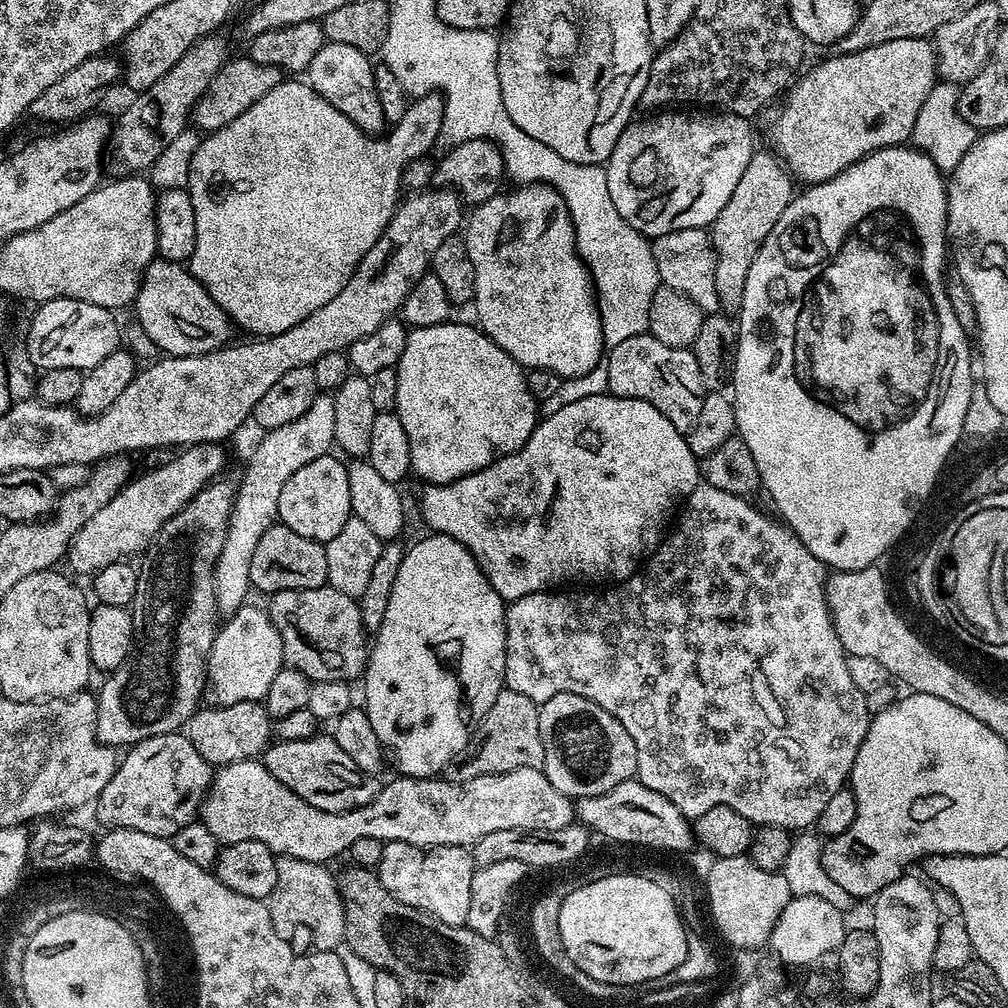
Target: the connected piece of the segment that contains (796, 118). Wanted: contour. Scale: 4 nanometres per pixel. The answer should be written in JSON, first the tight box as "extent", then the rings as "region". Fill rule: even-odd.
{"extent":[768,37,938,186],"region":[[[918,37],[897,38],[844,55],[832,54],[829,60],[814,65],[806,72],[787,89],[784,105],[773,118],[772,129],[768,132],[768,140],[772,143],[770,148],[776,159],[804,186],[834,178],[871,152],[907,145],[912,139],[918,110],[938,83],[936,49],[931,39]]]}

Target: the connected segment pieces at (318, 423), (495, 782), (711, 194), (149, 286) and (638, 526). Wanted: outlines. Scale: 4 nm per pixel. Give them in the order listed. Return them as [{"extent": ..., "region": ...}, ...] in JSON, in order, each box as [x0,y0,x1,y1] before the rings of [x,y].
[{"extent":[214,394,334,618],"region":[[[318,394],[314,398],[314,402],[310,406],[310,410],[306,410],[306,414],[302,414],[302,418],[294,418],[294,422],[286,422],[286,426],[278,426],[277,428],[267,429],[263,433],[264,436],[256,444],[256,449],[252,452],[252,457],[248,460],[248,465],[244,468],[244,477],[238,480],[238,487],[236,489],[236,497],[234,498],[234,506],[232,507],[232,513],[230,514],[230,522],[228,523],[228,529],[226,530],[226,542],[222,546],[222,554],[218,558],[216,563],[216,569],[214,570],[214,582],[216,583],[216,610],[217,613],[223,614],[225,617],[231,618],[244,607],[246,601],[249,599],[248,592],[252,588],[252,579],[250,578],[250,564],[251,559],[254,558],[254,550],[258,547],[258,542],[262,539],[262,534],[266,534],[266,530],[271,524],[277,523],[278,520],[278,494],[282,494],[282,486],[286,486],[286,478],[290,478],[290,474],[295,474],[301,466],[306,466],[306,462],[310,462],[314,458],[322,458],[329,455],[334,448],[334,402],[332,396],[328,394]]]},{"extent":[199,759,574,864],"region":[[[259,759],[239,760],[215,769],[208,794],[200,806],[199,819],[221,845],[253,840],[262,842],[262,846],[275,852],[277,857],[293,856],[315,864],[324,864],[342,855],[359,840],[410,842],[419,848],[435,848],[438,844],[470,846],[478,842],[478,838],[490,834],[490,830],[562,830],[562,826],[574,823],[573,801],[566,794],[554,790],[554,786],[550,786],[550,778],[546,778],[538,768],[519,768],[506,774],[474,778],[465,784],[452,784],[443,778],[423,780],[397,775],[395,779],[385,783],[374,802],[366,806],[349,812],[327,812],[318,810],[318,806],[310,806],[310,802],[298,798],[294,790],[282,786],[282,782],[278,782],[278,778],[274,778]]]},{"extent":[606,110,753,238],"region":[[[664,110],[659,114],[649,115],[652,116],[649,120],[637,119],[629,123],[608,159],[606,171],[610,199],[618,209],[618,214],[622,214],[622,218],[626,218],[626,222],[630,222],[630,226],[634,226],[634,230],[638,230],[643,236],[655,238],[674,230],[707,229],[718,218],[722,206],[729,201],[730,194],[741,181],[753,156],[749,117],[736,116],[733,112],[723,110],[688,111],[692,110]]]},{"extent":[135,258,234,356],"region":[[[157,258],[150,262],[140,278],[135,308],[141,330],[161,348],[161,353],[170,356],[206,354],[225,347],[233,339],[234,325],[222,306],[210,298],[184,264],[176,264],[173,260]]]},{"extent":[420,396,701,602],"region":[[[591,396],[579,402],[570,402],[570,406],[562,406],[558,414],[543,417],[537,423],[530,438],[514,454],[501,456],[490,466],[477,472],[466,474],[449,484],[428,484],[420,496],[420,516],[429,524],[433,533],[454,538],[454,542],[462,542],[470,550],[470,554],[478,562],[478,566],[486,574],[490,586],[498,590],[498,594],[506,602],[522,598],[526,594],[547,592],[559,589],[560,584],[576,584],[572,586],[604,586],[609,582],[623,582],[637,575],[642,561],[661,543],[665,535],[664,523],[672,512],[672,507],[679,505],[682,498],[696,489],[701,483],[701,465],[698,458],[690,450],[685,433],[679,432],[650,402],[642,402],[625,396]]]}]

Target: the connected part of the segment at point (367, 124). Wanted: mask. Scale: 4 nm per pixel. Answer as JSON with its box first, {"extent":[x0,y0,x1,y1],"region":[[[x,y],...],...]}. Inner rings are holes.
{"extent":[306,42,386,134],"region":[[[325,42],[322,50],[314,54],[306,80],[315,92],[330,102],[330,106],[334,106],[334,110],[342,110],[342,114],[346,114],[354,126],[369,134],[380,134],[385,131],[386,121],[382,106],[378,103],[378,92],[374,90],[374,64],[368,60],[371,60],[369,53],[354,50],[354,46]]]}

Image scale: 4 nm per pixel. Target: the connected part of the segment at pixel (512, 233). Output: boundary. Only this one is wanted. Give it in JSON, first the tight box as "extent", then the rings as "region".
{"extent":[462,184,606,378],"region":[[[525,184],[511,190],[475,205],[472,217],[467,217],[462,228],[462,239],[474,270],[474,305],[479,327],[526,370],[550,370],[561,378],[581,376],[601,367],[606,345],[596,288],[576,250],[576,231],[568,207],[549,184]]]}

